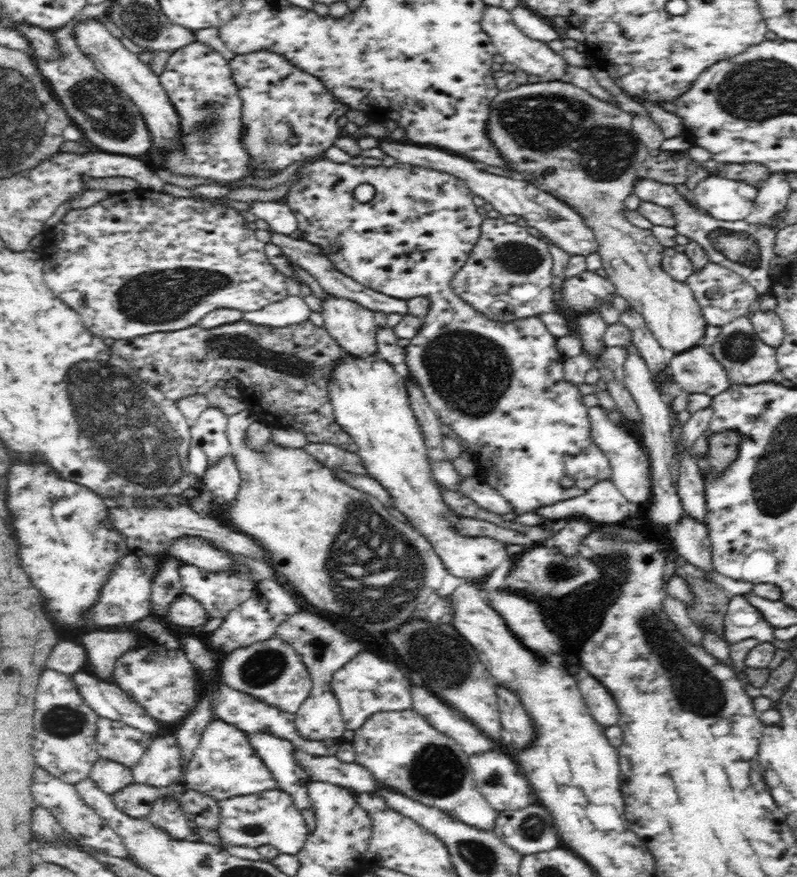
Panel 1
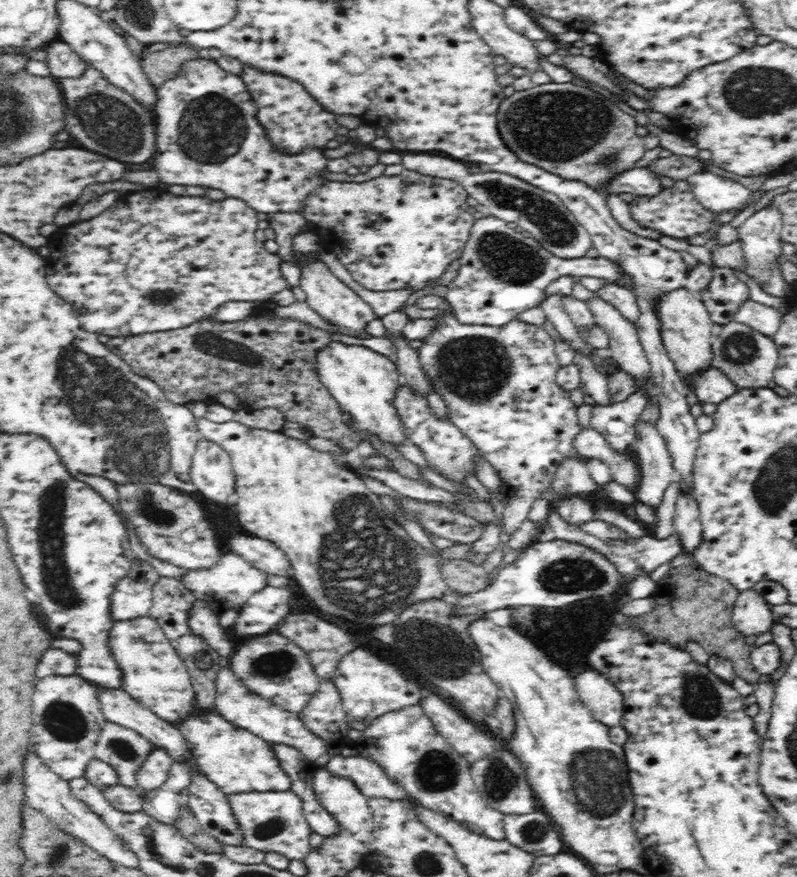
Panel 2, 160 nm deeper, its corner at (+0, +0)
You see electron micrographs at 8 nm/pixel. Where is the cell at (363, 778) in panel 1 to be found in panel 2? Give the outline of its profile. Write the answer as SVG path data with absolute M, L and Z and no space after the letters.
M332 756L324 767L330 773L352 780L358 790L368 798L388 800L409 799L408 793L396 781L390 779L382 767L370 758L363 756Z

